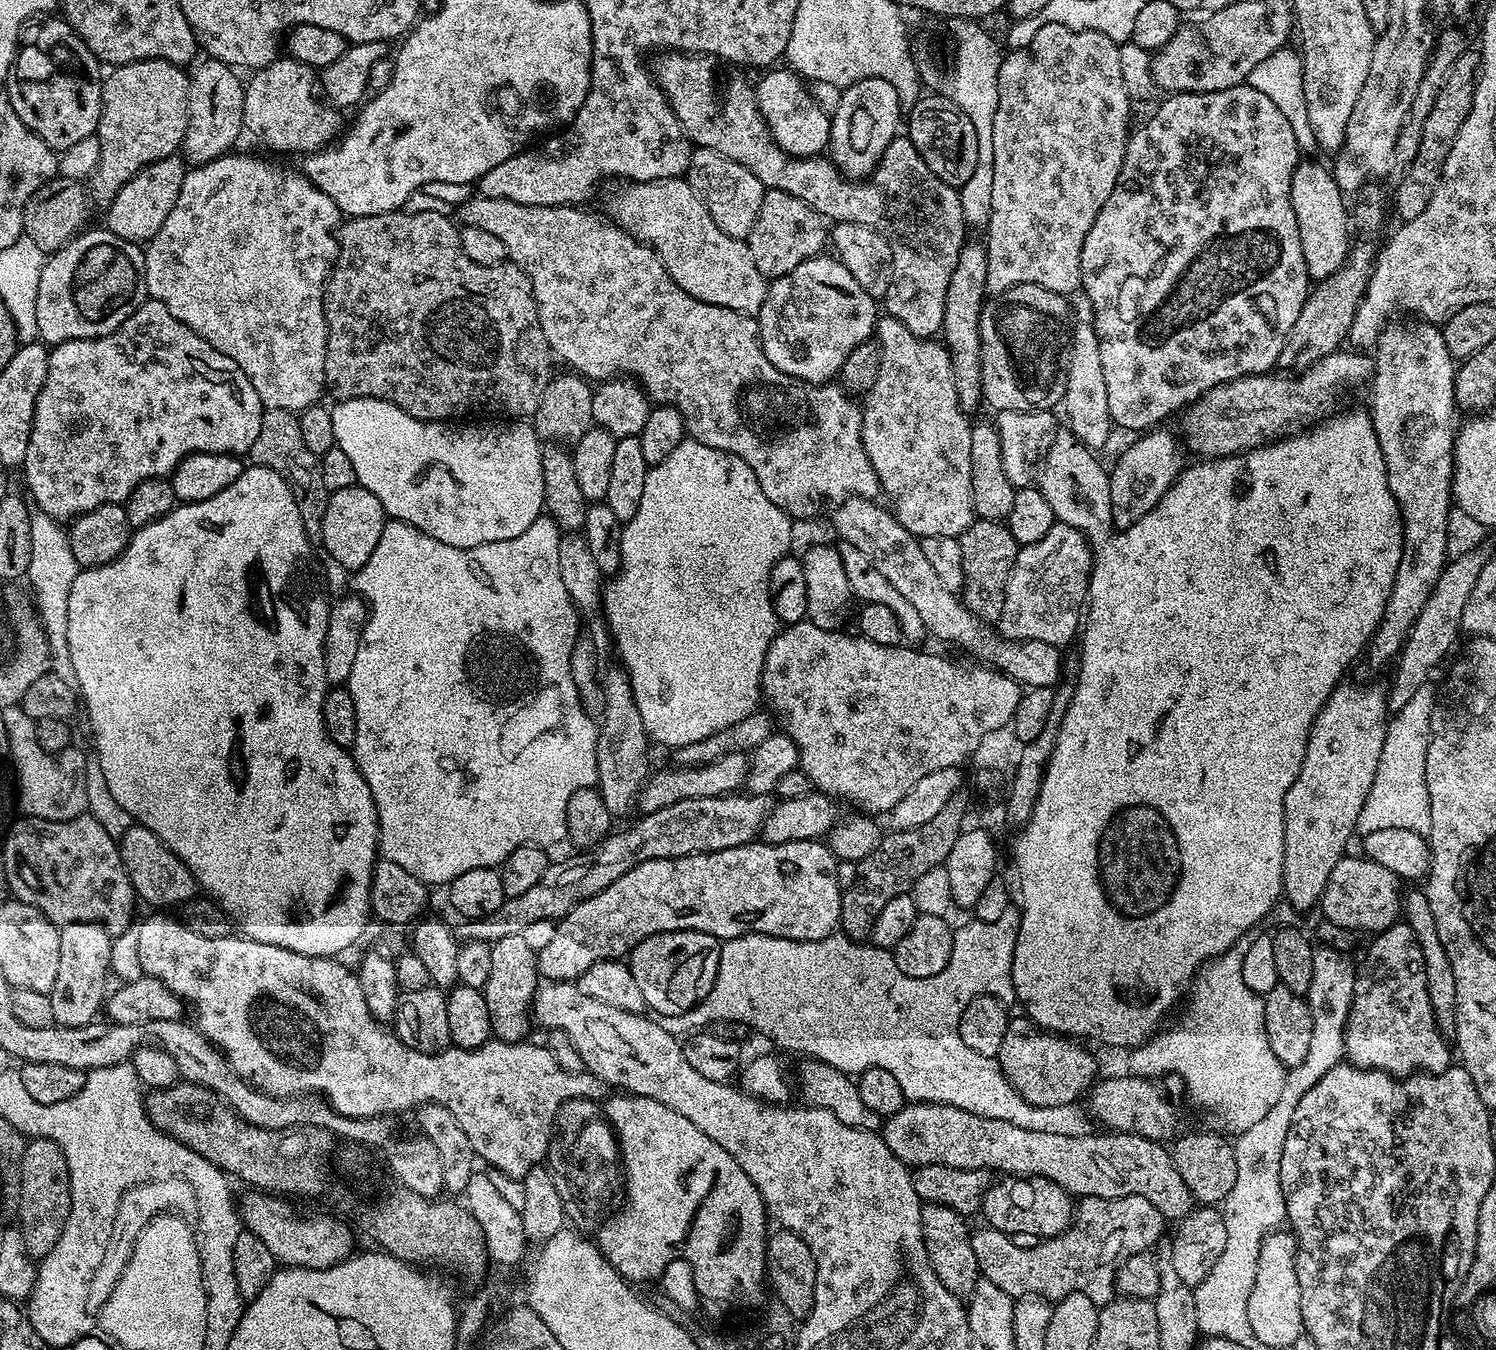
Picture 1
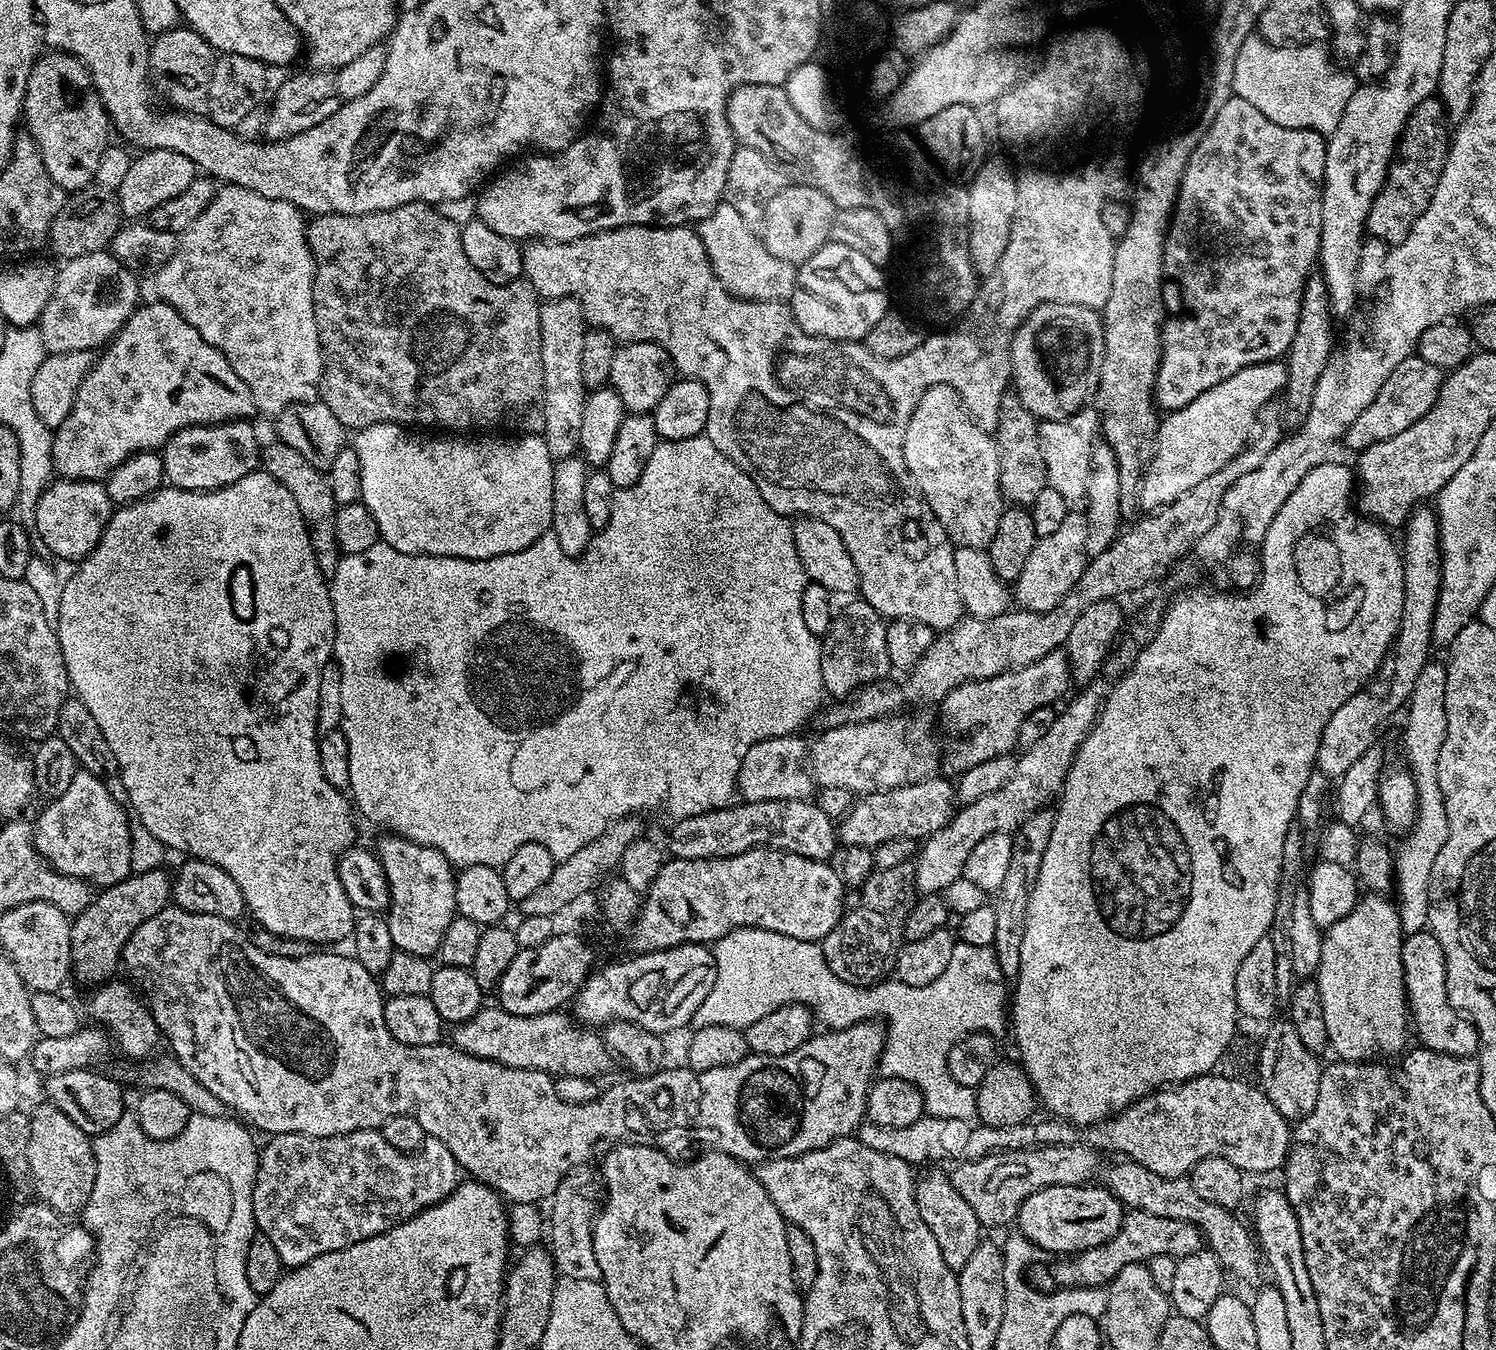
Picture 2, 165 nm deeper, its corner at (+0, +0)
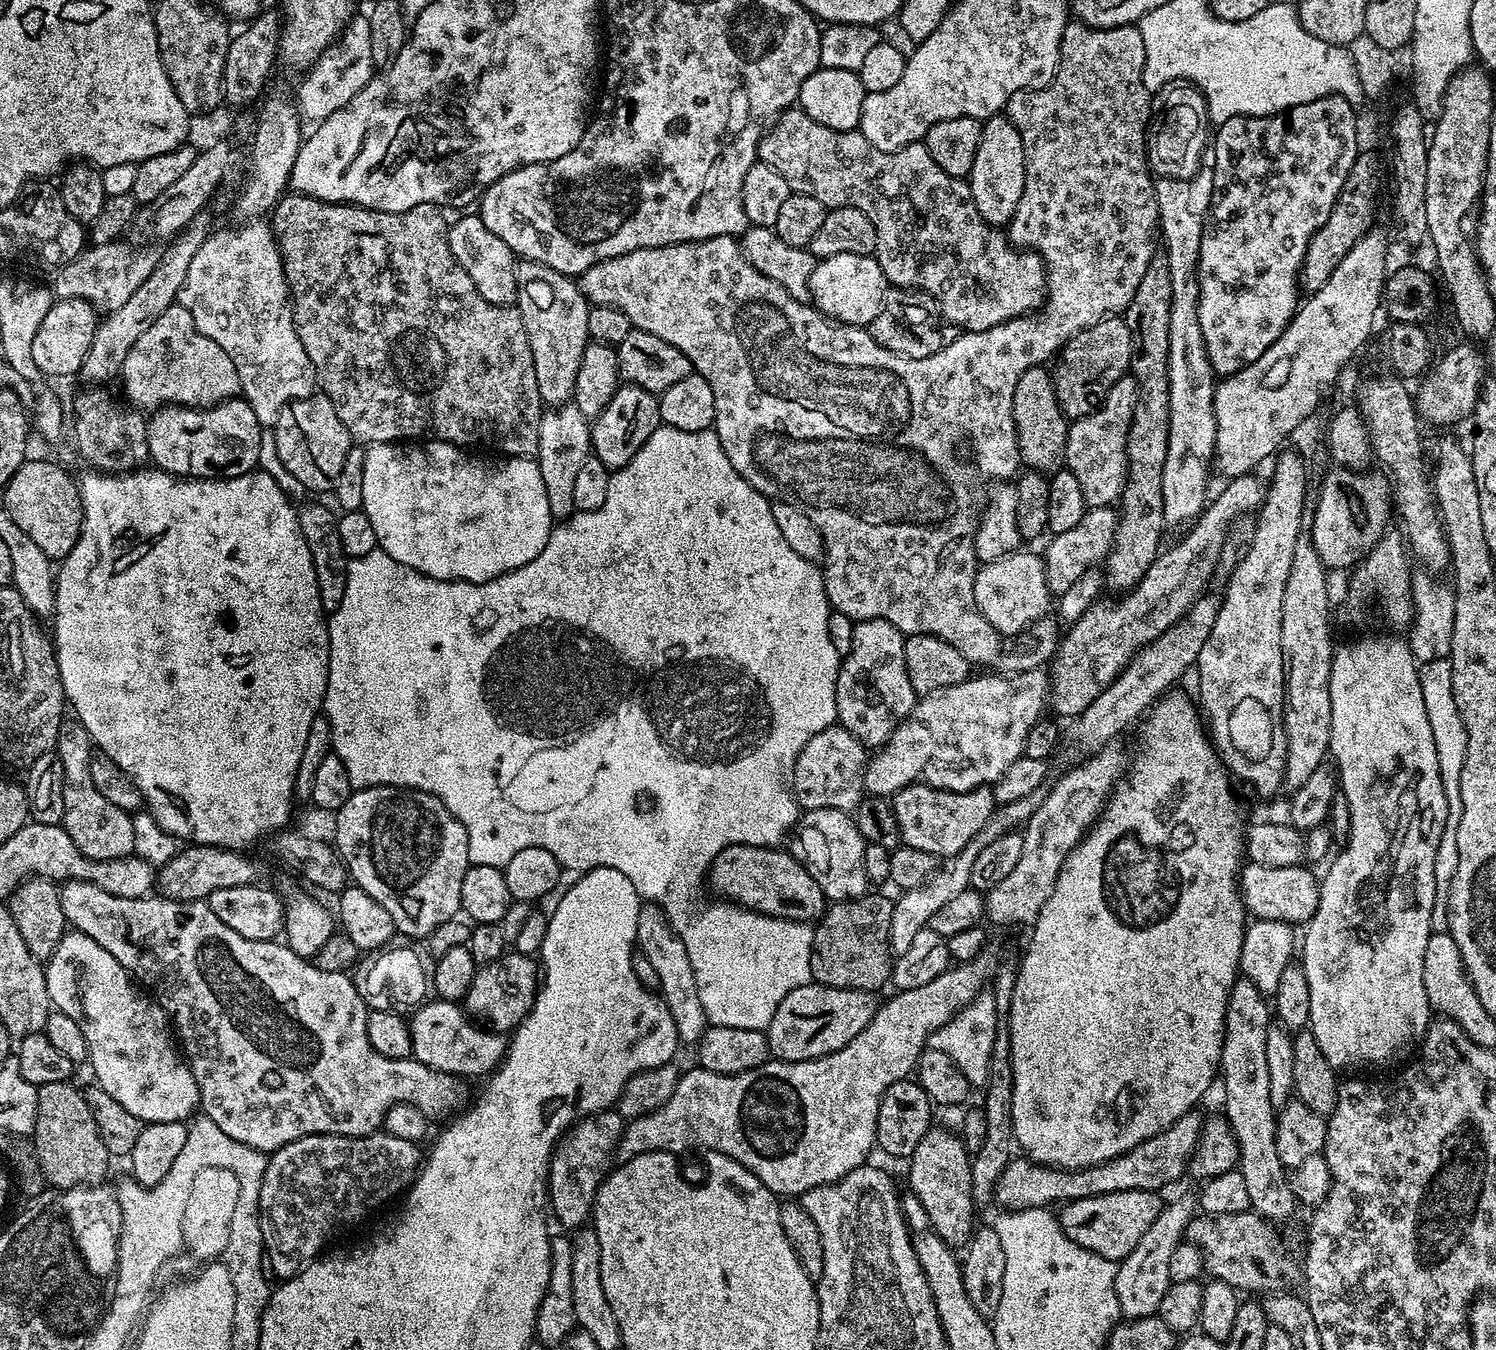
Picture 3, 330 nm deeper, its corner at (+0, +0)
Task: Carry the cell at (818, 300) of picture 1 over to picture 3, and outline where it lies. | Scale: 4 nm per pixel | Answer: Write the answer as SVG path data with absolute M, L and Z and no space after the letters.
M834 254L816 261L814 274L810 274L811 303L817 312L823 312L829 320L842 324L871 325L882 298L886 281L875 255Z

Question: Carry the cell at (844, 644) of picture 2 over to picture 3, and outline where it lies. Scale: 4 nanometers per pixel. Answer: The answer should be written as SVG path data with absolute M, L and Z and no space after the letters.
M862 620L853 626L853 646L840 661L840 673L836 679L836 719L839 727L850 730L868 750L879 750L892 738L894 730L908 719L917 695L910 686L910 674L906 674L904 641L906 637L895 626L885 620Z

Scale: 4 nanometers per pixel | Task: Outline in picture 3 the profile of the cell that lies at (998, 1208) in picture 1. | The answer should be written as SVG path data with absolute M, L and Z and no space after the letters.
M1122 1190L1114 1194L1098 1194L1081 1200L1070 1200L1061 1207L1064 1209L1058 1212L1060 1228L1066 1234L1066 1238L1070 1238L1070 1242L1098 1254L1103 1260L1119 1262L1128 1257L1130 1250L1134 1250L1134 1246L1138 1246L1142 1234L1146 1234L1146 1230L1150 1230L1150 1226L1154 1226L1156 1219L1162 1215L1158 1197L1156 1192Z

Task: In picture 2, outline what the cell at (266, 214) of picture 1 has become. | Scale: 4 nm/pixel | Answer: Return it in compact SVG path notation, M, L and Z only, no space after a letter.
M228 184L217 191L215 198L206 206L206 210L202 210L202 214L198 214L196 221L179 237L171 258L167 264L155 269L154 276L156 276L156 292L160 295L157 297L163 303L174 306L174 310L178 310L178 314L182 314L182 318L186 318L186 322L190 322L190 326L194 326L194 330L198 330L198 334L202 334L202 338L206 338L206 342L210 342L210 346L217 348L226 358L226 362L230 362L230 366L234 366L234 374L238 374L238 378L242 378L242 382L246 382L246 386L250 386L250 394L256 403L257 413L261 417L264 415L275 418L282 410L286 410L286 406L291 404L313 403L320 390L324 355L318 342L318 322L314 322L312 283L315 273L316 260L308 245L306 216L302 209L285 200L262 198L262 194L258 194L254 190L239 188L237 184Z

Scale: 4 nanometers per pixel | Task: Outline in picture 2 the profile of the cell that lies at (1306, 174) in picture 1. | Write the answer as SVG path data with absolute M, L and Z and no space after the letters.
M1313 274L1308 277L1304 286L1302 306L1298 314L1298 330L1294 330L1294 338L1286 353L1288 380L1282 393L1282 419L1289 429L1300 427L1310 410L1310 402L1314 402L1318 378L1322 378L1322 370L1326 370L1326 366L1333 359L1332 347L1336 344L1335 326L1337 327L1332 315L1327 284L1319 275Z

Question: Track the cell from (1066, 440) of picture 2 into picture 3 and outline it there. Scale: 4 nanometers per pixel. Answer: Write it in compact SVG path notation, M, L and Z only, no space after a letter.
M1125 374L1110 390L1101 407L1089 416L1073 419L1069 423L1064 463L1067 471L1072 472L1074 478L1078 478L1082 498L1089 508L1115 505L1120 499L1124 483L1128 481L1126 442L1137 395L1136 381L1131 375Z

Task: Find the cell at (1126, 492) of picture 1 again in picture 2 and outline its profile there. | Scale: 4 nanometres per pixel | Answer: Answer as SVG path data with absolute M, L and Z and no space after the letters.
M1271 360L1258 366L1250 366L1246 370L1238 370L1238 374L1226 378L1226 382L1218 382L1218 386L1198 394L1194 402L1182 406L1177 412L1167 413L1159 421L1156 430L1156 448L1152 452L1150 462L1144 467L1144 477L1140 480L1139 511L1147 514L1156 512L1162 506L1170 506L1170 502L1182 498L1186 490L1194 490L1194 486L1198 486L1202 478L1218 474L1222 466L1229 464L1244 449L1258 410L1262 410L1264 404L1275 401L1283 393L1287 380L1287 367L1280 360Z

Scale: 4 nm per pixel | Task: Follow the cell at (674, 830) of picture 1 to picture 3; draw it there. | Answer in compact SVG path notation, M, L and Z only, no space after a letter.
M810 808L801 815L795 829L794 855L824 891L825 901L847 902L856 900L869 891L864 857L865 841L857 821L842 810Z

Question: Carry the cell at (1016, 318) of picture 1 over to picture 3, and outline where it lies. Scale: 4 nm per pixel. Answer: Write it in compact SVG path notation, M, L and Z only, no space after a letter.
M1120 316L1083 328L1064 343L1051 369L1058 406L1069 418L1089 416L1103 405L1110 390L1132 367L1132 335Z

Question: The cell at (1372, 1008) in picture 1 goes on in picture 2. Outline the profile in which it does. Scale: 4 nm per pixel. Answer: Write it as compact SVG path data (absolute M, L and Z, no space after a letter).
M1431 930L1405 935L1402 954L1404 995L1408 1001L1410 1024L1421 1045L1451 1056L1475 1057L1480 1050L1478 1030L1467 1016L1456 1011L1446 990L1446 958Z

